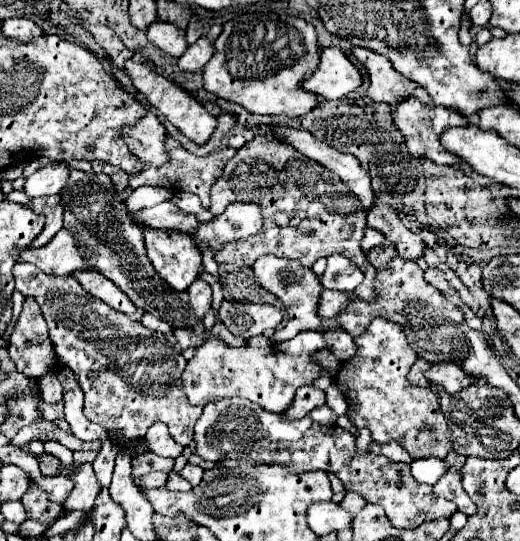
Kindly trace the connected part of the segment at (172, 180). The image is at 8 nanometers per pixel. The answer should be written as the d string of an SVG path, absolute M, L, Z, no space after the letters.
M174 138L166 140L166 152L170 156L168 164L164 164L162 168L154 168L154 166L144 164L144 168L142 168L140 174L132 174L130 186L132 188L138 188L138 186L162 186L162 188L192 192L192 194L196 194L202 200L204 208L210 206L210 188L212 188L212 184L220 178L226 162L236 154L234 148L222 148L222 150L216 150L216 152L200 158L200 156L188 152L186 148L182 148L180 142L176 142Z

